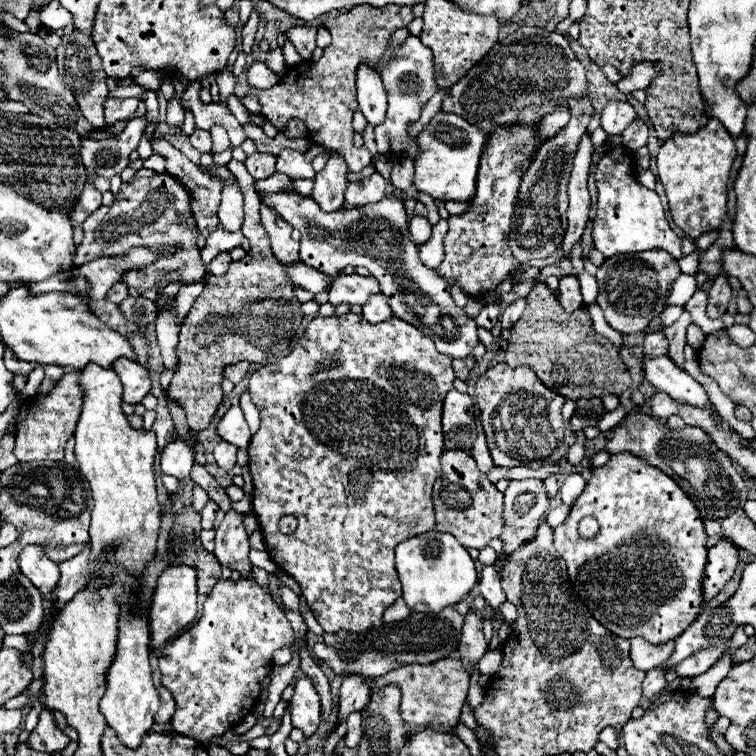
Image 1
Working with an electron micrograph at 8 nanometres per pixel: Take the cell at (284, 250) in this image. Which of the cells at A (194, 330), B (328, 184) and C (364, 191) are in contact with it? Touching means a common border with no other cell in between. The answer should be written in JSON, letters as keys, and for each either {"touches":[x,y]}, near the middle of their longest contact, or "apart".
{"A":{"touches":[267,235]},"B":"apart","C":"apart"}

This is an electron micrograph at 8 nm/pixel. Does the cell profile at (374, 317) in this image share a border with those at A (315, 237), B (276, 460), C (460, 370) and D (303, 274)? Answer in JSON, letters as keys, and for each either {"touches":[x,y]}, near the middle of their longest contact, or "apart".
{"A":{"touches":[387,303]},"B":{"touches":[377,322]},"C":"apart","D":"apart"}

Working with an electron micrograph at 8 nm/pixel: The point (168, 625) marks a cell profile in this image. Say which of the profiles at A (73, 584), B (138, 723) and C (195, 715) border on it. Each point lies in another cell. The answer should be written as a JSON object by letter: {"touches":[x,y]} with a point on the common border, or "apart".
{"A":"apart","B":{"touches":[149,631]},"C":{"touches":[173,638]}}

